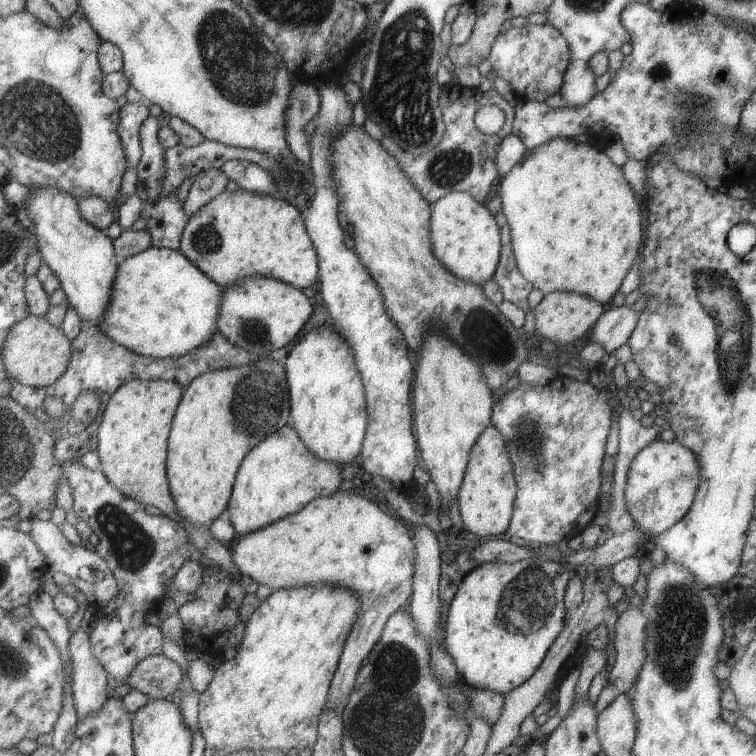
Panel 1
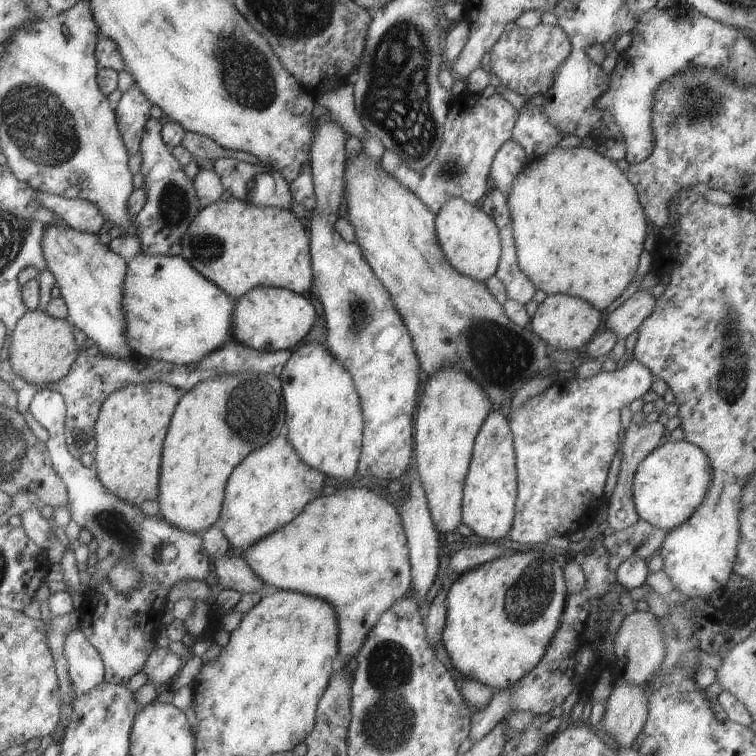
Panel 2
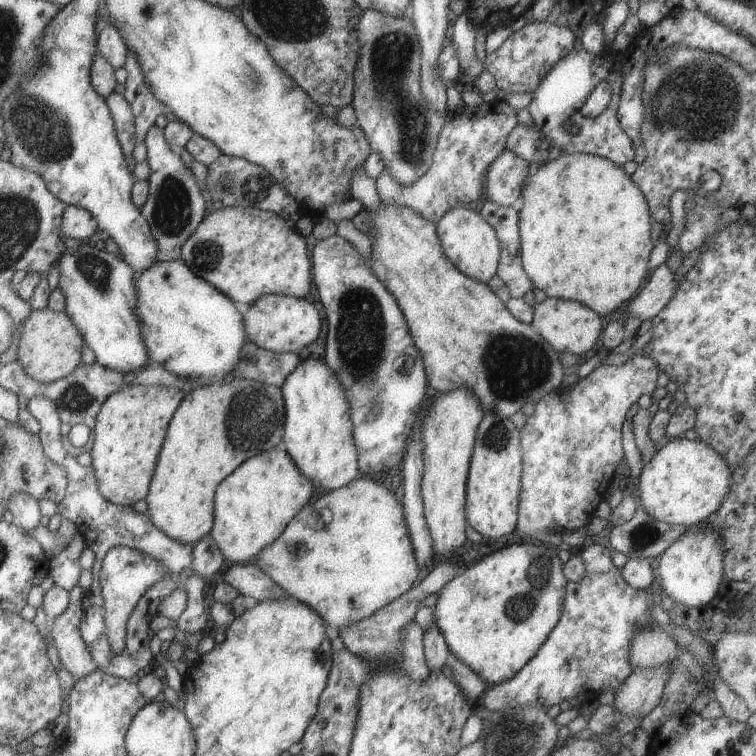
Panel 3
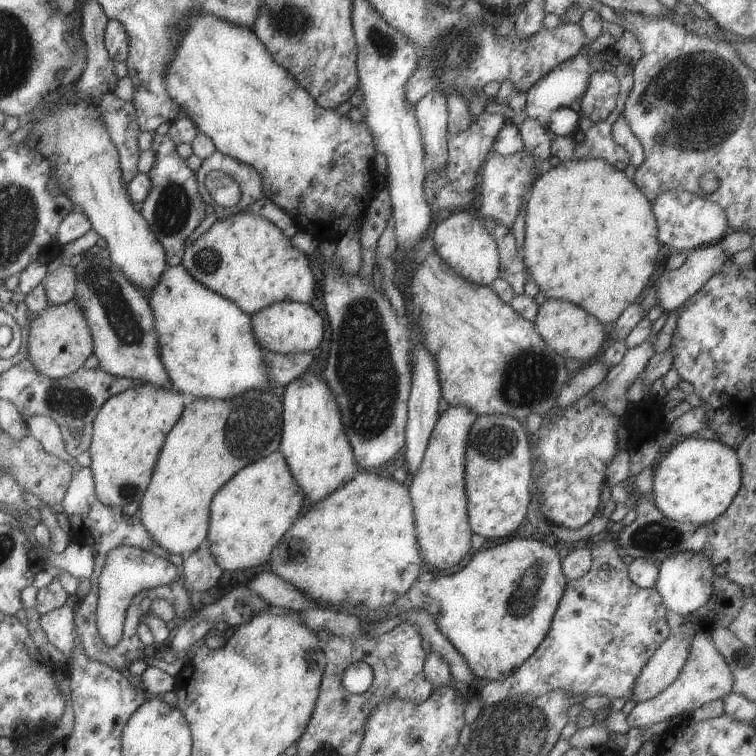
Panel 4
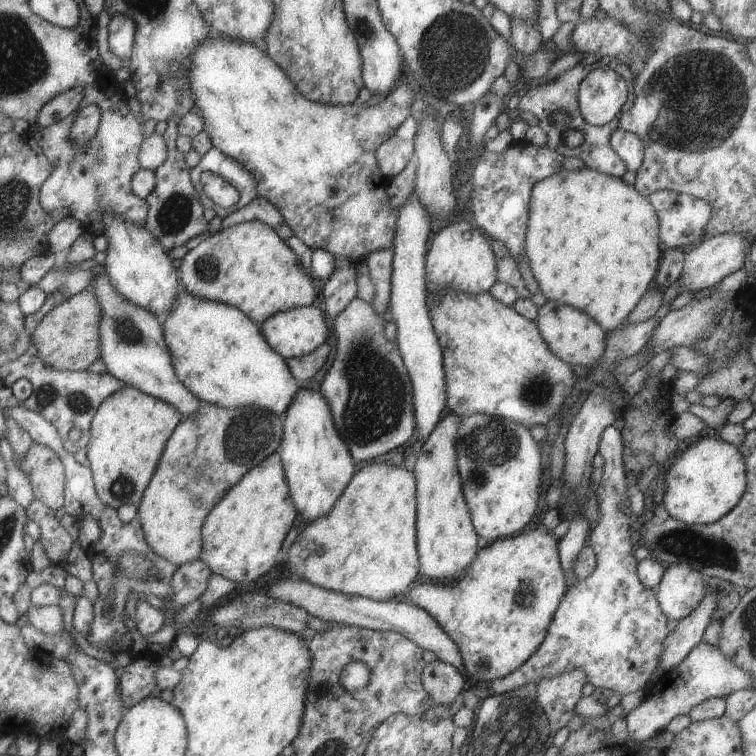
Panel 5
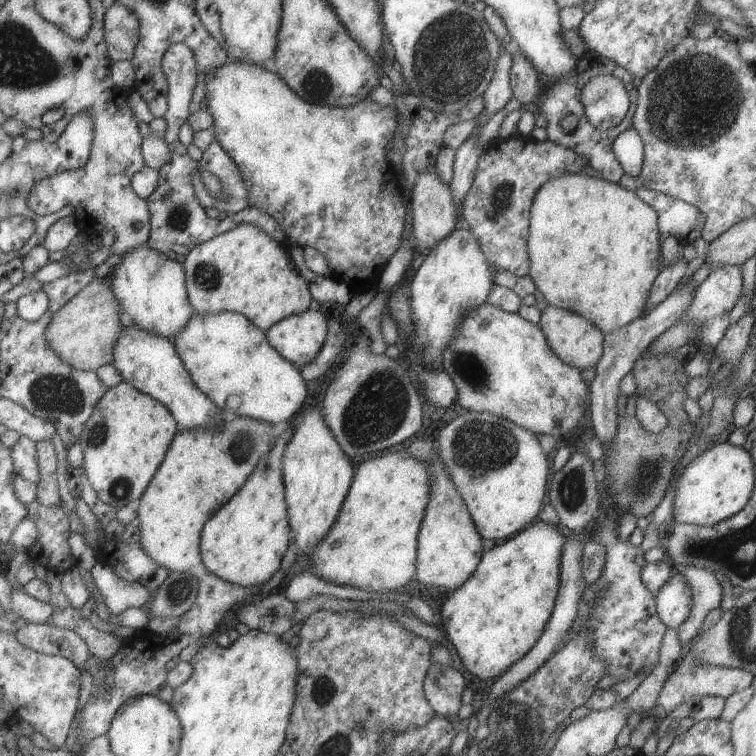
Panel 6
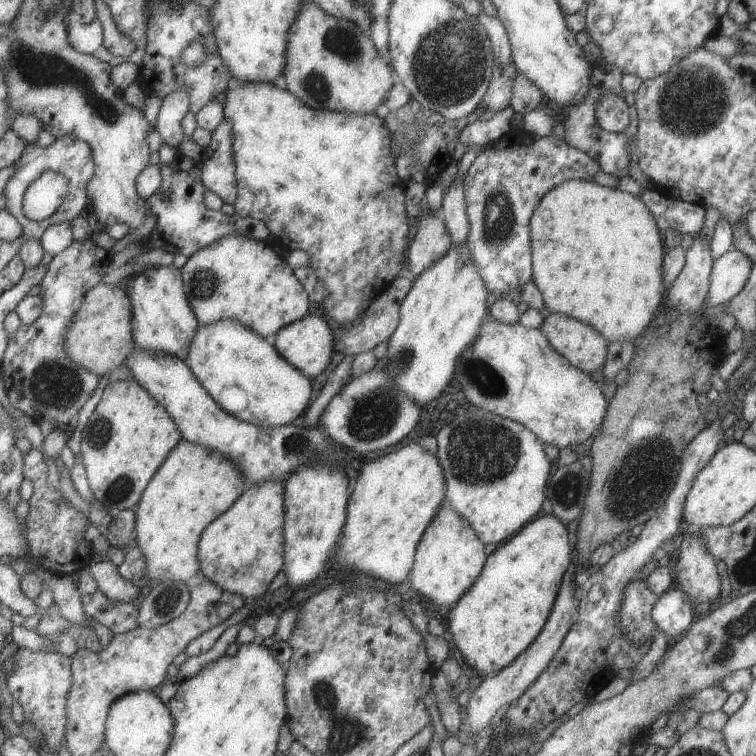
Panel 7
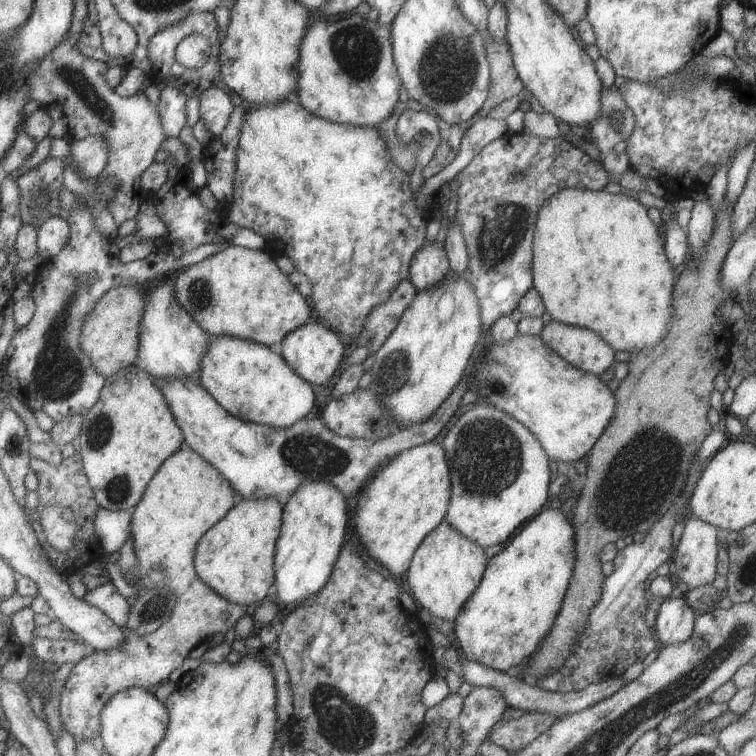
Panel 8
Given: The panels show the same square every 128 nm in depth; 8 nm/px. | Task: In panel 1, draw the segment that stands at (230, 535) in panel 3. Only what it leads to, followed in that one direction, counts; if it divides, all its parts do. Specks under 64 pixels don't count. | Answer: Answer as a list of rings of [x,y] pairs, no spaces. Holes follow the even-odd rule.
[[[287,424],[269,434],[257,446],[245,453],[232,484],[227,519],[233,525],[237,536],[259,530],[270,522],[301,510],[311,499],[326,497],[337,492],[341,484],[341,474],[340,464],[314,457],[308,452],[308,448],[300,440],[295,429]]]

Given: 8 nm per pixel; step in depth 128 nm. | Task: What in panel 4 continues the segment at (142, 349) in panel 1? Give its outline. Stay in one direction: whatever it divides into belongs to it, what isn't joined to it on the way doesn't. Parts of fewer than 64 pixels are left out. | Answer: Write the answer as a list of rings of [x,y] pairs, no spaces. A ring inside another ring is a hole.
[[[182,264],[166,266],[158,283],[146,294],[153,315],[153,328],[157,339],[161,364],[168,376],[170,388],[194,398],[228,399],[243,391],[263,389],[281,396],[281,388],[271,387],[261,348],[255,340],[250,316],[239,307],[212,290],[200,285]]]

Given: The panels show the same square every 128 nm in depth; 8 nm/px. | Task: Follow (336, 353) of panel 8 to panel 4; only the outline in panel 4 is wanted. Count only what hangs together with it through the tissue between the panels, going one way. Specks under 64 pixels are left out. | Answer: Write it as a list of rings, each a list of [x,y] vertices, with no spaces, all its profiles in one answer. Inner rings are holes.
[[[279,301],[256,310],[250,316],[252,331],[261,350],[272,353],[296,355],[297,353],[310,352],[325,334],[323,318],[311,307],[309,303],[295,301]]]

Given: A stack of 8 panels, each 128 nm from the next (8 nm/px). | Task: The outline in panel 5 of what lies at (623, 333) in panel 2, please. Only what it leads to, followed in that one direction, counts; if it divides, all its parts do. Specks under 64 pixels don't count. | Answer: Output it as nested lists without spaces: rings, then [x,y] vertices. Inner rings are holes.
[[[721,233],[712,237],[703,238],[697,247],[690,247],[685,250],[684,263],[679,275],[679,294],[685,292],[701,291],[703,288],[711,287],[724,276],[740,269],[745,254],[754,241],[741,233]]]

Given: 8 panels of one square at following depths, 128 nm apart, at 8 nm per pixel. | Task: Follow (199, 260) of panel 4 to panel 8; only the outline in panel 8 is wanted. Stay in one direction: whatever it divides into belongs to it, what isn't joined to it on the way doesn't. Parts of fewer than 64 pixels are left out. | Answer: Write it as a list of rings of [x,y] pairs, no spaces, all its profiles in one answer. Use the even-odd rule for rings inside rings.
[[[227,245],[210,257],[184,268],[173,277],[174,295],[180,307],[209,335],[229,335],[255,341],[276,348],[291,330],[305,324],[309,318],[310,304],[297,292],[289,277],[280,271],[275,259],[263,249]]]

